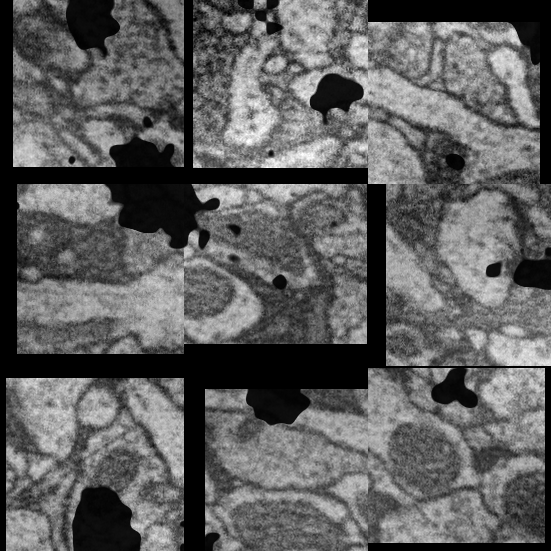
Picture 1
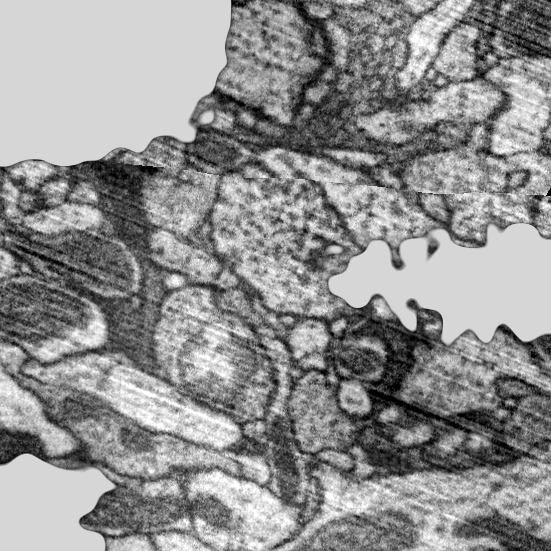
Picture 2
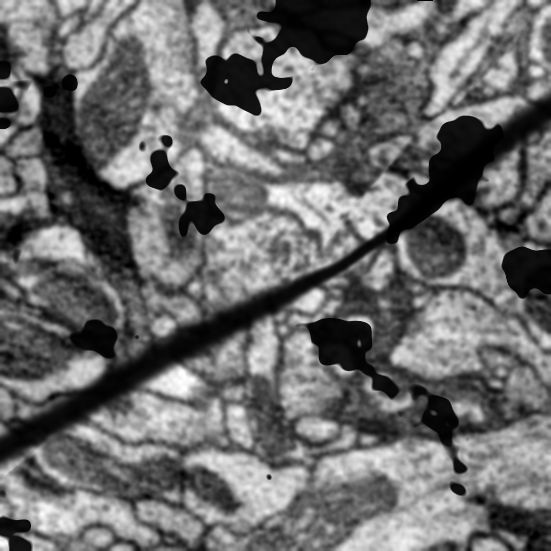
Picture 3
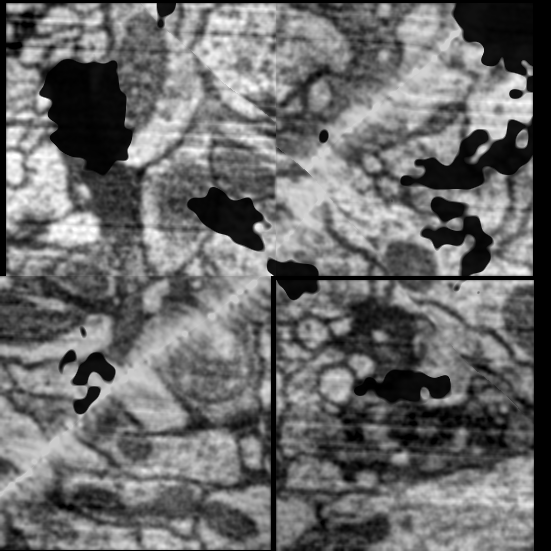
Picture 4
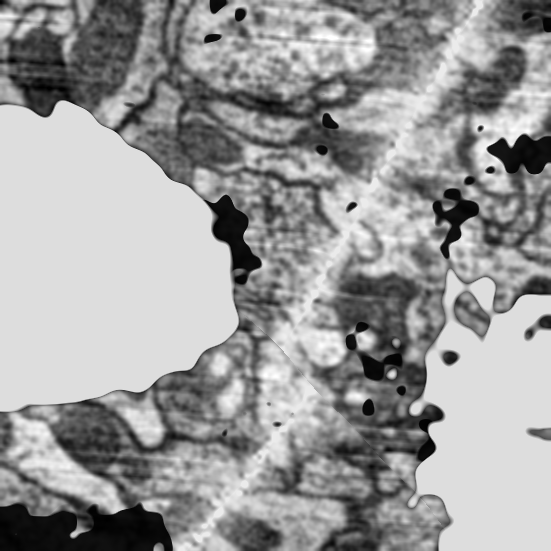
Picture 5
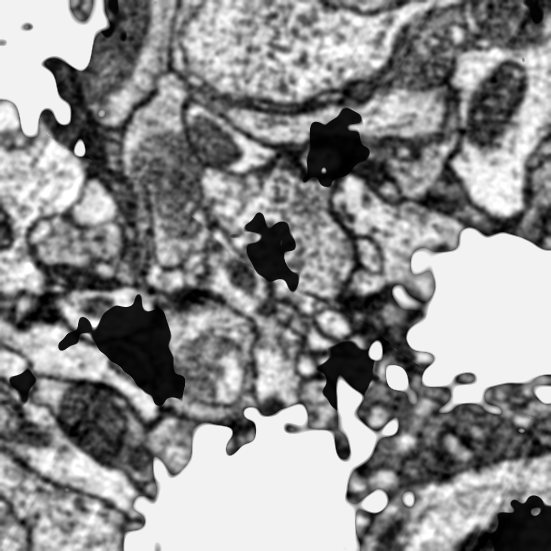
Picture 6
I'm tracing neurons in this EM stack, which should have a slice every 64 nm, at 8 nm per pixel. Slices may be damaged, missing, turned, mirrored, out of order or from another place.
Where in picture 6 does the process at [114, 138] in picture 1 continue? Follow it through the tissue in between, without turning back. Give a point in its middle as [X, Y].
[336, 324]

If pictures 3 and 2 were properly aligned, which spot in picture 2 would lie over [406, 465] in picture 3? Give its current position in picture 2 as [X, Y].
[421, 497]

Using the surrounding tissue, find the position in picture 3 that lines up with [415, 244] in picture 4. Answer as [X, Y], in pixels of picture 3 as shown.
[438, 224]

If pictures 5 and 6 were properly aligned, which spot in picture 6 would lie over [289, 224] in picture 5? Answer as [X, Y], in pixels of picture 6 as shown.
[297, 226]

